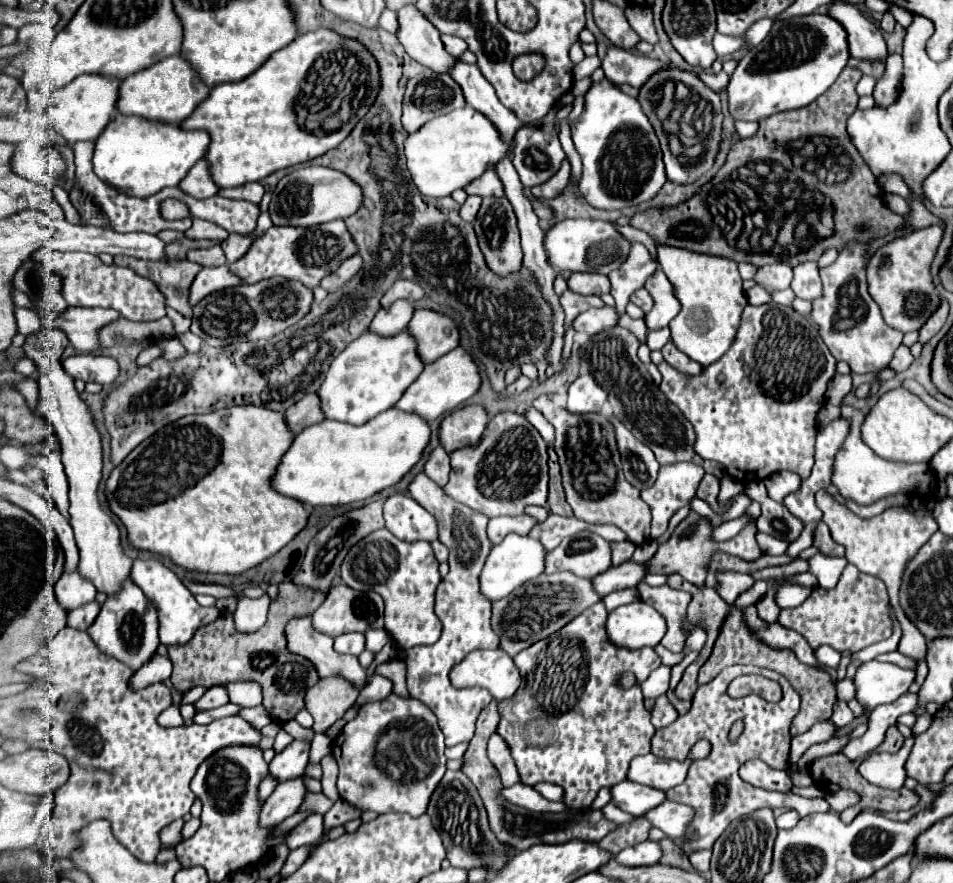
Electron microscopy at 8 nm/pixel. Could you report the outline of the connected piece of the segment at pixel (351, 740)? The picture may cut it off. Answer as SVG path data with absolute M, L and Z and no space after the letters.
M389 694L383 700L365 704L357 718L347 722L343 732L333 742L335 754L339 754L339 780L337 788L345 802L359 810L373 810L377 814L387 812L407 812L411 816L421 816L427 810L429 798L445 774L445 744L435 714L423 706L423 702L415 698L403 698L397 694Z

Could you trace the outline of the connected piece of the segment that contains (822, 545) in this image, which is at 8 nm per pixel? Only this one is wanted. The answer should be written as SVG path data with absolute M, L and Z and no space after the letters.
M823 522L817 526L813 546L815 546L815 548L819 548L819 552L821 552L821 554L825 554L825 556L843 556L843 554L845 554L843 546L841 546L841 544L837 544L837 542L831 538L829 528L827 528Z

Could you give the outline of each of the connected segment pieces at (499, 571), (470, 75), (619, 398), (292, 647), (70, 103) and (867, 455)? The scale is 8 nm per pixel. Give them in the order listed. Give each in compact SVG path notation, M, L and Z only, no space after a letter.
M509 534L501 544L495 544L487 564L483 568L483 576L481 576L481 592L489 598L489 600L501 600L505 596L509 596L515 588L519 588L521 584L525 584L527 580L537 578L539 574L543 574L545 570L545 548L539 540L531 538L531 536L519 536L519 534Z
M457 58L449 74L463 88L467 104L477 112L491 116L491 120L495 120L495 124L503 128L503 136L513 136L519 128L525 128L525 126L537 126L537 122L519 120L511 110L507 110L499 102L493 86L485 80L477 64L465 64L461 58Z
M615 326L607 332L601 332L599 336L593 336L587 346L581 348L581 360L587 368L591 368L595 380L599 380L599 384L607 388L615 416L627 426L627 430L631 430L635 438L639 438L653 450L661 466L675 462L701 464L703 460L699 460L699 456L695 456L693 452L695 432L691 424L687 424L679 408L675 408L675 404L671 404L653 384L647 366L637 358L639 346L641 342L635 338L635 334L621 326Z
M311 616L293 618L285 626L287 650L291 654L307 658L321 678L331 674L341 674L351 680L357 688L365 686L367 674L359 664L357 656L351 654L337 654L333 650L333 638L317 632L311 626Z
M85 74L77 76L67 86L59 88L45 112L49 118L49 126L59 132L67 142L75 144L79 140L97 140L99 134L105 130L113 114L117 112L117 100L119 100L119 86L121 80L115 76L105 74Z
M841 406L841 416L847 416L847 420L851 420L851 432L843 444L843 450L835 458L835 474L833 474L833 484L839 488L843 498L851 498L857 504L867 506L897 492L909 492L917 496L931 496L935 492L937 478L931 474L927 464L899 464L879 458L865 442L861 442L863 414L851 406Z

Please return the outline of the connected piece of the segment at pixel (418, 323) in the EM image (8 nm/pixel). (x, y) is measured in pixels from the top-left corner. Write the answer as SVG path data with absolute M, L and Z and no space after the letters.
M421 308L415 312L407 330L415 336L419 356L423 356L425 364L459 346L459 328L455 320L443 312Z

